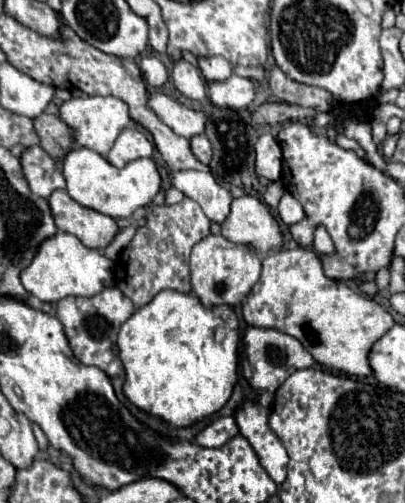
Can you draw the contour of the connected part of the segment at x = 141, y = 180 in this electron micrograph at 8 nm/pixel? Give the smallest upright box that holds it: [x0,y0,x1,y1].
[62,147,162,219]

